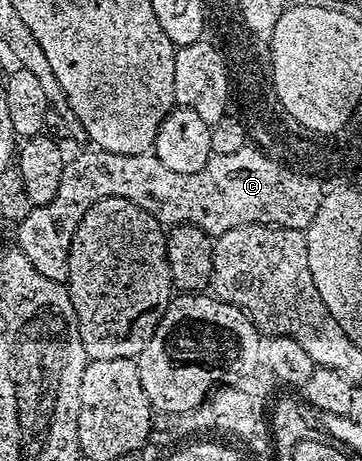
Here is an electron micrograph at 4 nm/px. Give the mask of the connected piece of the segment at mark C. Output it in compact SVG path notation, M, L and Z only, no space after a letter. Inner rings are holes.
M246 146L239 150L237 160L229 160L229 154L212 155L203 170L195 170L195 174L178 174L176 170L167 170L159 158L149 152L139 154L115 154L114 152L81 152L77 157L66 159L63 178L59 178L59 190L55 198L43 206L33 208L27 218L16 225L16 247L51 282L65 284L69 278L69 251L73 241L73 231L78 222L87 214L89 207L95 202L107 198L123 198L135 206L139 206L147 214L151 214L162 226L193 224L201 228L211 237L218 237L227 230L235 230L235 226L248 224L278 224L280 228L299 228L307 230L319 214L320 193L313 180L304 179L292 172L282 171L276 164L271 164L260 147Z

